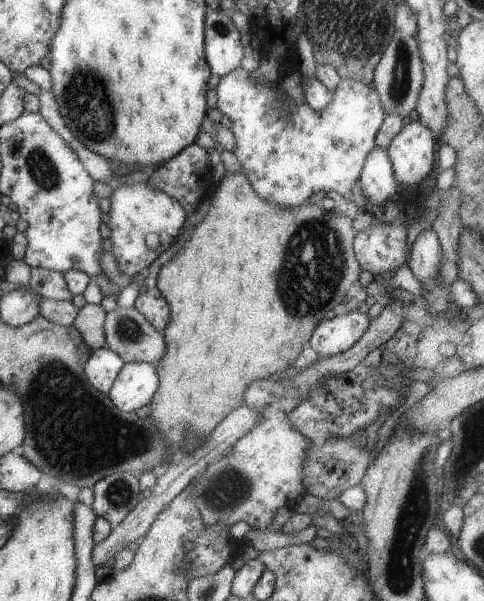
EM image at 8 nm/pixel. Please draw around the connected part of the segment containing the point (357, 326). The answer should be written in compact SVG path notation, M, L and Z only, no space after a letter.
M360 312L336 315L323 320L309 336L308 343L318 356L337 355L355 345L365 333L368 318Z

